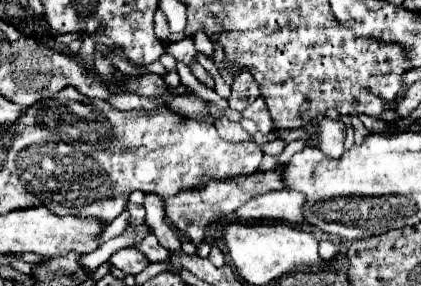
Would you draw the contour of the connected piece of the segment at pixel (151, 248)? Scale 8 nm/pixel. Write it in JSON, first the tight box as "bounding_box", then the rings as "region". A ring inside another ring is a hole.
{"bounding_box":[136,234,170,264],"region":[[[146,234],[146,238],[136,244],[136,248],[150,260],[150,262],[164,262],[164,264],[170,264],[170,258],[168,258],[168,250],[162,248],[156,240],[154,234]]]}

